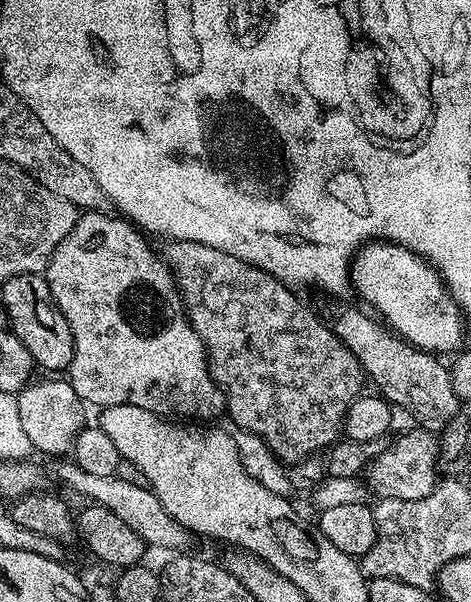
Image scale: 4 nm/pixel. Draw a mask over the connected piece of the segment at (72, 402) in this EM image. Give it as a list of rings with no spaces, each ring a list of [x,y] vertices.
[[[43,376],[40,382],[32,380],[17,395],[17,413],[21,416],[21,425],[25,428],[25,436],[29,436],[32,451],[38,452],[40,450],[43,454],[70,455],[73,444],[85,425],[83,410],[85,410],[85,404],[77,396],[75,389],[71,387],[70,381],[63,376]]]

